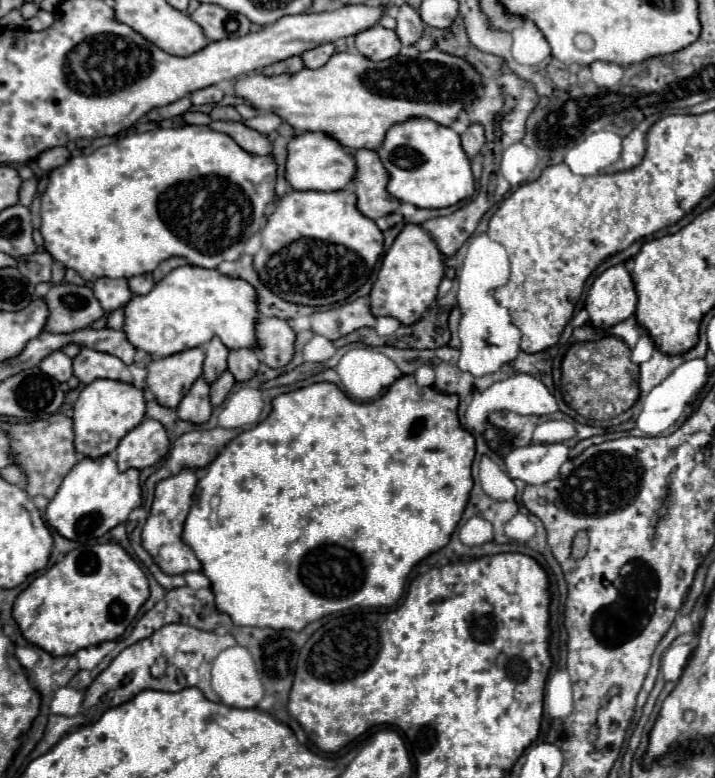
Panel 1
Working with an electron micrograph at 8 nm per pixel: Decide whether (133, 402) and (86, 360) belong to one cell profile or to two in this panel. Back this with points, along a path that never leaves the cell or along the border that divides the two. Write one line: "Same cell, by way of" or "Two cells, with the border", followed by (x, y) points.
Two cells, with the border (82, 386), (84, 384), (92, 383), (97, 379), (110, 379), (113, 381), (121, 381), (121, 383), (132, 384)

